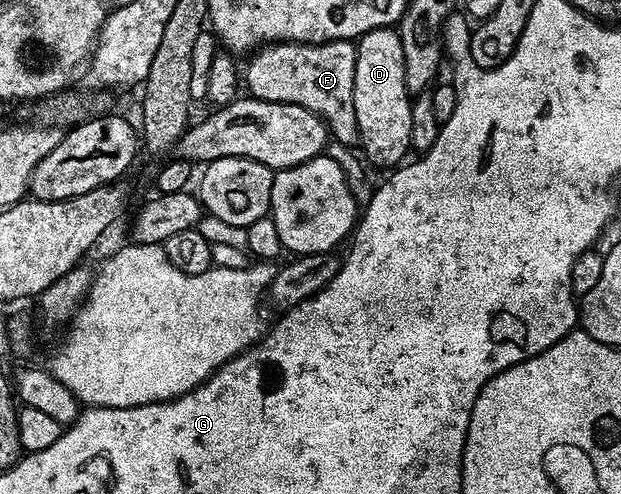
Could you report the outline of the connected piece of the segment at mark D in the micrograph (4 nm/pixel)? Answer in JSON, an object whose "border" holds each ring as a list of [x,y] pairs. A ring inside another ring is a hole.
{"border":[[[395,27],[375,28],[355,41],[356,61],[354,62],[354,118],[359,147],[364,147],[363,159],[369,164],[377,164],[383,170],[392,170],[409,155],[410,110],[412,100],[406,86],[406,64],[402,58],[402,42]]]}

